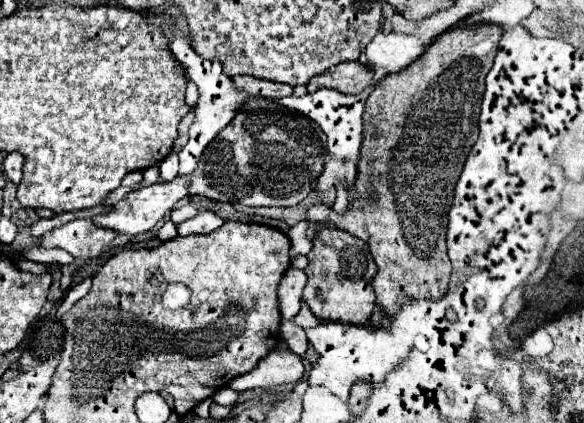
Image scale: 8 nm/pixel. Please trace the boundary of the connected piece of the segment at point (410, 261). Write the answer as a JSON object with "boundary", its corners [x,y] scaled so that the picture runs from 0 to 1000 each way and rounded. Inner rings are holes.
{"boundary":[[[800,52],[796,61],[783,61],[783,66],[772,66],[765,76],[759,76],[755,85],[748,85],[731,113],[728,123],[711,142],[704,147],[697,161],[676,170],[676,175],[666,175],[659,180],[646,208],[635,217],[632,236],[628,236],[628,265],[625,265],[625,336],[622,336],[622,374],[618,374],[618,388],[615,388],[615,402],[618,402],[618,416],[611,421],[608,440],[604,440],[604,459],[608,468],[601,473],[601,487],[591,506],[574,506],[563,487],[533,487],[526,496],[526,515],[536,520],[536,525],[570,525],[577,539],[587,539],[594,544],[598,553],[611,558],[615,567],[622,567],[632,591],[635,591],[635,605],[646,624],[646,652],[639,662],[639,681],[642,681],[642,700],[646,700],[646,719],[649,728],[656,733],[659,747],[676,747],[693,704],[707,704],[707,709],[752,709],[765,695],[765,676],[769,676],[769,610],[765,610],[765,577],[762,577],[762,548],[765,548],[765,501],[776,482],[776,449],[779,449],[779,426],[783,426],[783,411],[789,407],[789,378],[796,378],[796,369],[803,364],[803,350],[810,350],[810,331],[817,331],[817,279],[824,270],[824,241],[827,241],[827,217],[830,217],[830,180],[837,170],[837,161],[844,156],[844,137],[851,128],[851,104],[858,95],[858,61],[851,57],[820,57],[820,52]],[[663,402],[676,402],[673,411],[673,426],[676,426],[676,463],[673,463],[673,449],[670,449],[670,416],[663,411]],[[632,449],[642,449],[649,459],[649,473],[646,478],[635,478],[628,463]]]}

